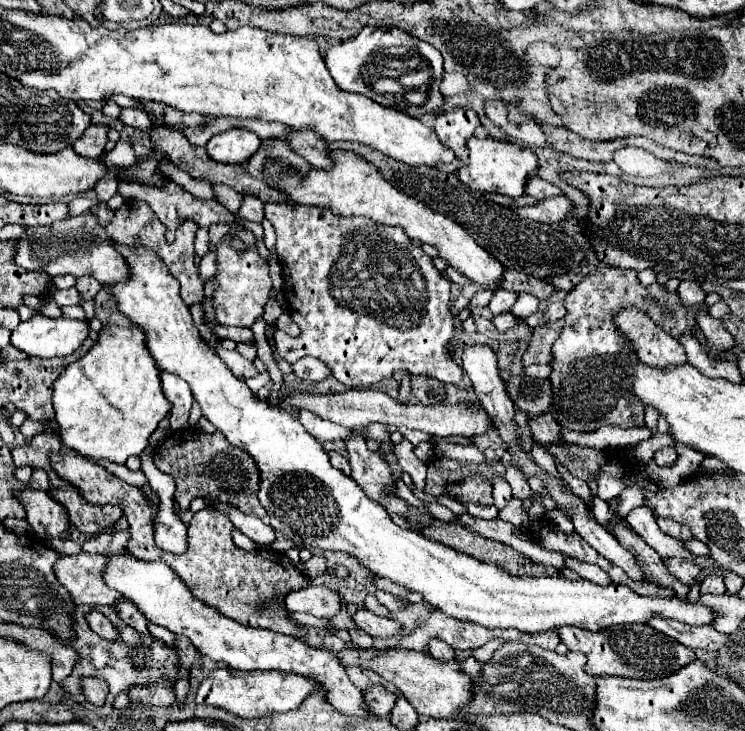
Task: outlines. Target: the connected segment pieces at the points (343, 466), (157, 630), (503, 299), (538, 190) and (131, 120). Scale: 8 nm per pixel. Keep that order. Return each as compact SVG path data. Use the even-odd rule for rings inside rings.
M328 452L328 456L330 456L330 464L332 464L334 468L342 470L344 474L350 474L350 464L348 464L348 460L346 460L342 454L338 454L338 452Z
M148 621L148 629L150 630L151 634L154 637L164 641L168 647L175 648L175 634L174 633L150 621Z
M502 290L496 292L488 304L490 312L496 316L496 314L504 314L504 312L510 312L510 308L514 306L514 302L518 300L518 292L510 292L510 290Z
M528 178L528 188L526 188L528 196L534 196L536 200L544 200L544 198L556 198L562 196L562 190L552 186L550 182L542 180L542 178Z
M122 108L120 110L120 116L118 116L120 122L132 126L132 128L138 128L138 130L148 130L150 128L150 118L146 112L138 110L138 108Z

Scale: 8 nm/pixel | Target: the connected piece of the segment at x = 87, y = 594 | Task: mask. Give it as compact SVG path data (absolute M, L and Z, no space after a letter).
M72 554L62 556L56 562L56 578L68 592L76 604L88 606L114 606L118 600L126 600L120 592L108 588L104 584L104 568L108 558L102 554Z

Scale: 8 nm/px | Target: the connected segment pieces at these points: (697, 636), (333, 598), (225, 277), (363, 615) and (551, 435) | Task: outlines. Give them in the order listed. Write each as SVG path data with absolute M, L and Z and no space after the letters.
M654 616L648 620L648 624L666 636L672 636L674 640L686 644L688 648L706 648L706 650L720 650L728 644L728 634L718 632L714 626L690 626L678 620Z
M310 586L288 592L284 604L290 612L308 612L318 618L334 618L342 608L342 598L336 590L326 586Z
M224 236L222 242L216 248L218 256L218 290L214 292L214 310L216 310L216 320L220 324L228 326L252 326L252 322L262 316L264 304L268 300L268 294L272 290L272 280L268 276L268 266L264 258L258 256L256 250L234 250L230 246L230 236Z
M358 610L354 616L358 628L362 628L364 632L368 632L370 636L378 636L378 638L390 638L396 634L402 634L404 628L392 620L392 618L380 618L368 610Z
M552 414L540 416L538 420L530 422L530 430L532 430L532 438L544 446L552 446L552 444L566 444L562 438L562 426L552 418Z

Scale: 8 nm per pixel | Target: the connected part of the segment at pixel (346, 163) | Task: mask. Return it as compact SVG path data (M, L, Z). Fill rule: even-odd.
M334 150L332 152L334 166L332 168L312 168L304 180L296 176L288 176L284 182L280 182L280 174L284 172L282 164L268 164L264 172L264 180L270 186L280 186L286 190L296 202L300 204L310 204L310 206L328 206L332 212L340 216L366 216L378 224L392 224L400 226L412 240L420 240L422 244L430 244L438 250L438 256L458 272L462 272L466 278L472 282L480 284L482 288L488 288L496 292L502 284L504 278L504 264L500 264L490 252L486 252L482 246L476 244L476 240L454 220L448 216L434 212L420 200L404 194L396 186L392 186L376 166L372 166L366 158L354 154L354 152L344 152L344 150Z

